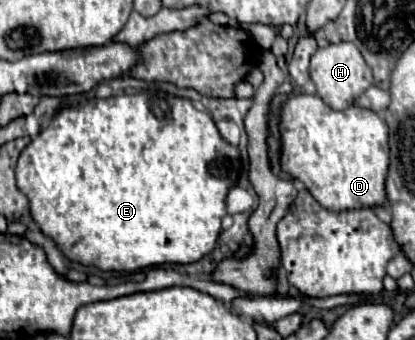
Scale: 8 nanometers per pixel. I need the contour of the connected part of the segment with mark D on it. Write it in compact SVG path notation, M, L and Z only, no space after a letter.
M290 95L280 107L280 167L302 181L326 209L344 211L384 205L384 179L390 163L388 127L370 109L330 109L318 95Z

